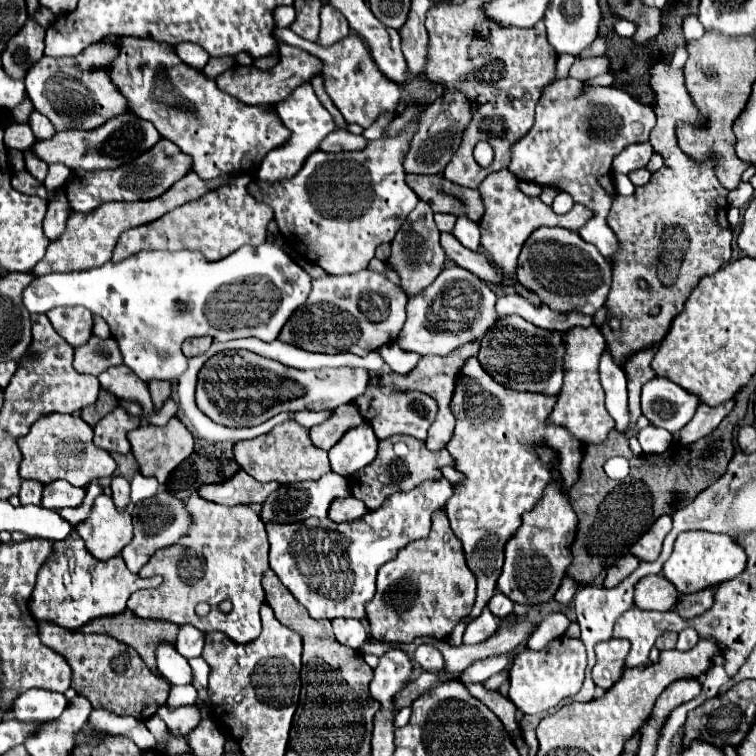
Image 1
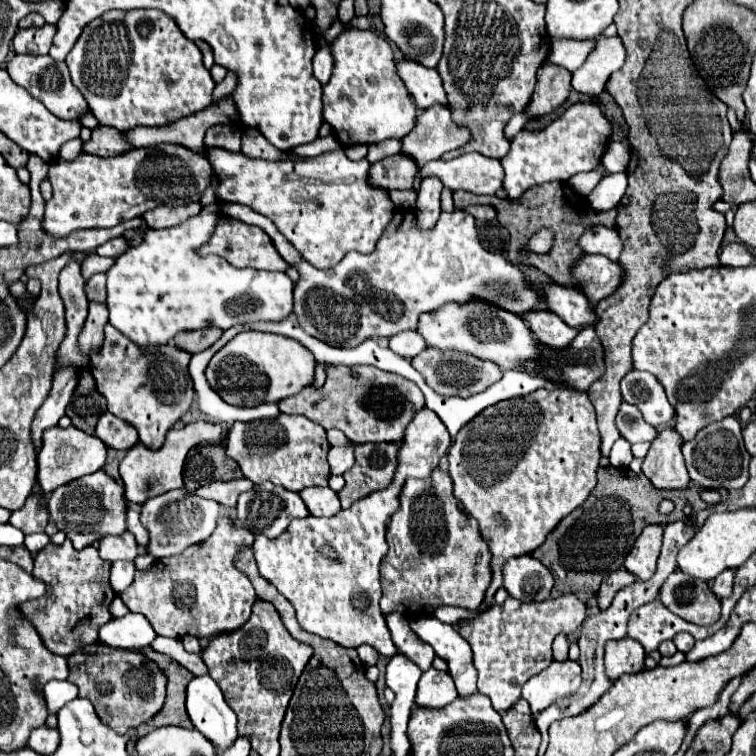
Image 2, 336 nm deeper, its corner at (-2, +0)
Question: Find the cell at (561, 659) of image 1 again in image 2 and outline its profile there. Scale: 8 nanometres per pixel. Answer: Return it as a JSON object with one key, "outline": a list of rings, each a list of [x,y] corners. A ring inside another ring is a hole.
{"outline":[[[575,660],[551,662],[549,668],[533,676],[523,684],[523,698],[531,706],[531,714],[537,716],[541,710],[551,706],[555,700],[575,694],[581,686],[581,666]]]}

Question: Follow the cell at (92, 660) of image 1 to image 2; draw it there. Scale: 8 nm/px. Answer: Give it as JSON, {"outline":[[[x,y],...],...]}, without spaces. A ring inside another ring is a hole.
{"outline":[[[99,644],[81,646],[77,652],[67,656],[69,682],[79,688],[79,698],[89,698],[95,706],[101,722],[117,734],[125,734],[131,726],[139,726],[147,718],[155,716],[165,700],[165,676],[157,664],[139,652],[107,648]]]}

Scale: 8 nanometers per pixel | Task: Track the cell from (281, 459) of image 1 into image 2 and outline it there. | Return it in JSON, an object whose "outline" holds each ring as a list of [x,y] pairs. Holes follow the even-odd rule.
{"outline":[[[281,414],[271,420],[257,420],[249,424],[233,424],[229,434],[227,434],[227,456],[233,458],[239,468],[243,470],[243,476],[249,478],[253,484],[261,482],[273,482],[273,484],[299,484],[299,486],[285,486],[291,488],[293,492],[301,492],[307,486],[327,486],[329,480],[329,464],[327,464],[327,452],[329,452],[329,442],[325,438],[325,428],[311,422],[305,416],[287,416]]]}

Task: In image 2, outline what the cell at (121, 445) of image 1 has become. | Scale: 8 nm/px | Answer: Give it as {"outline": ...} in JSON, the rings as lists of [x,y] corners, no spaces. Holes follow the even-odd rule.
{"outline":[[[105,412],[99,418],[95,436],[101,438],[107,448],[115,448],[115,450],[129,450],[139,440],[137,430],[125,420],[119,420],[117,416],[113,416],[111,412]]]}

